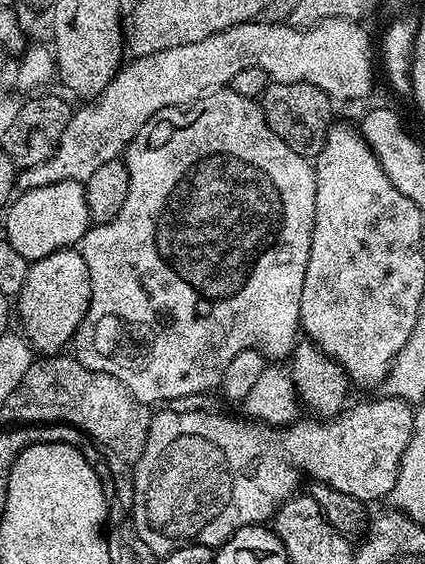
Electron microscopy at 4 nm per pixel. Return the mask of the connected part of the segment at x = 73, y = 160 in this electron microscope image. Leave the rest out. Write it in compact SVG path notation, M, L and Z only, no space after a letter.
M333 18L311 28L297 28L290 23L268 24L266 22L252 22L238 24L229 30L221 30L217 34L209 34L209 38L201 38L201 42L189 42L183 46L173 46L169 50L154 52L148 56L134 57L124 63L119 71L101 90L101 94L94 97L84 108L76 107L71 113L69 126L65 126L65 134L61 134L61 142L55 147L55 153L45 162L32 168L24 168L18 173L17 184L26 190L37 186L49 186L53 182L62 180L77 180L86 182L93 170L110 160L120 159L126 153L132 138L143 129L161 110L178 108L191 104L211 92L226 89L231 83L233 74L240 70L249 70L249 66L257 66L265 70L265 74L276 84L281 82L305 82L317 86L332 101L359 100L371 92L371 83L375 80L375 66L377 70L377 56L371 53L371 36L363 29L362 23Z

